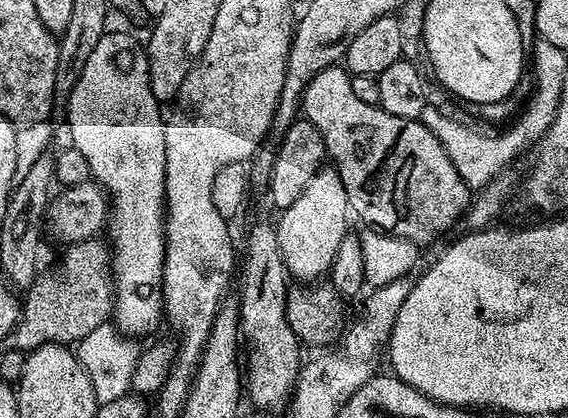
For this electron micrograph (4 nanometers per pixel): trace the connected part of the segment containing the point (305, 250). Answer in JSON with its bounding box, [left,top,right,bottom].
[276,166,350,281]

